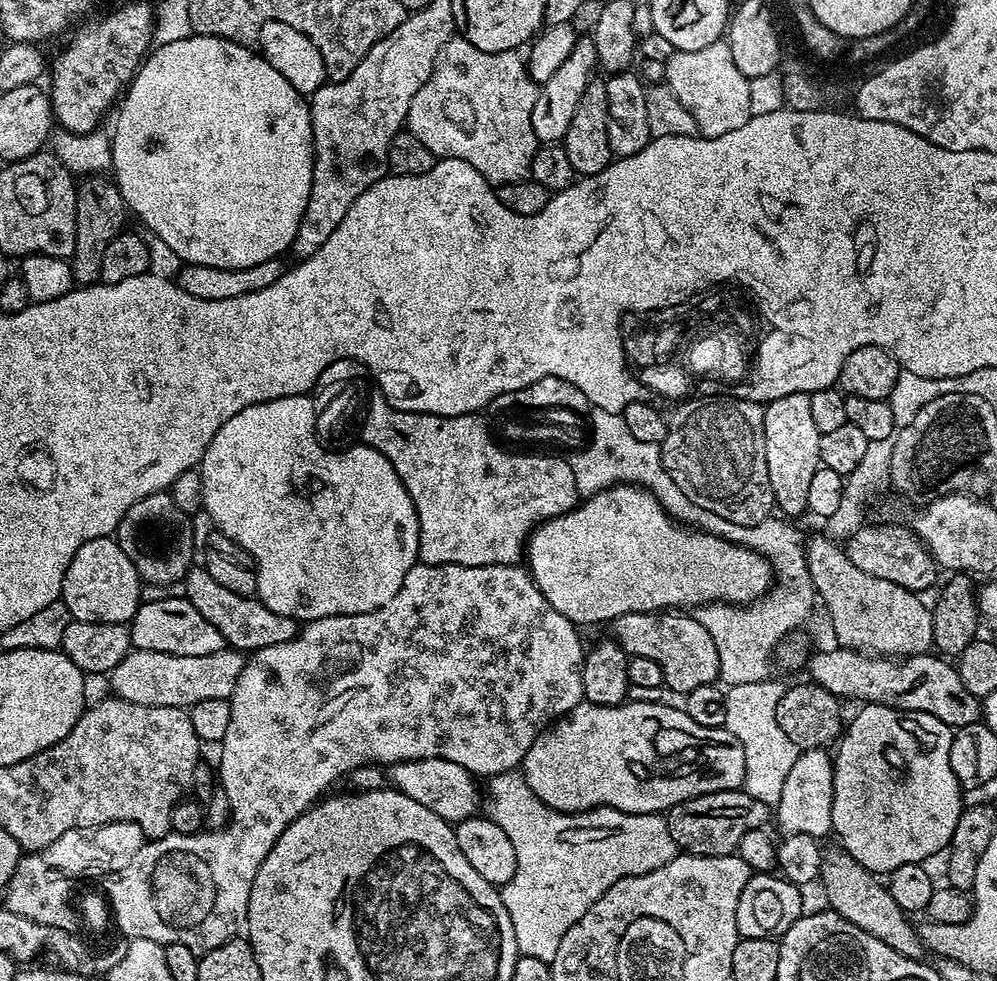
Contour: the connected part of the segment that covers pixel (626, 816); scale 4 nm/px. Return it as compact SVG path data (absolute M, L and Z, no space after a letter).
M516 770L491 777L487 784L486 796L492 799L487 815L506 832L517 859L513 877L499 893L506 914L510 914L516 951L521 956L550 962L558 954L566 930L614 882L658 870L678 854L667 819L655 812L630 814L617 808L559 812L544 805Z

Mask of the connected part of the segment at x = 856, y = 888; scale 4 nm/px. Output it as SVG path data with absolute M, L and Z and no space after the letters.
M830 850L824 852L824 861L820 867L819 883L824 884L824 896L828 899L827 907L833 912L837 912L846 922L854 922L858 930L866 930L866 934L874 934L878 942L886 942L890 950L898 950L898 954L919 957L922 952L920 934L917 925L911 924L909 913L903 912L890 898L887 887L880 884L875 875L867 872L850 854L843 850Z

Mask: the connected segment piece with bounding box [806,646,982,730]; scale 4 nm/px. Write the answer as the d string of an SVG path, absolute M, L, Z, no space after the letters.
M832 646L829 652L813 651L809 655L806 672L812 675L809 676L811 683L830 690L830 694L845 701L860 700L864 704L934 714L934 718L953 730L970 726L981 719L981 697L966 690L959 667L940 654L889 658Z

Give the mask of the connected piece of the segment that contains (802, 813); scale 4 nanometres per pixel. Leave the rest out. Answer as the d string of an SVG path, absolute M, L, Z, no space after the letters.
M805 748L790 766L786 782L782 782L782 798L774 806L774 824L783 835L810 834L824 838L832 832L832 807L834 806L833 757L823 748Z

